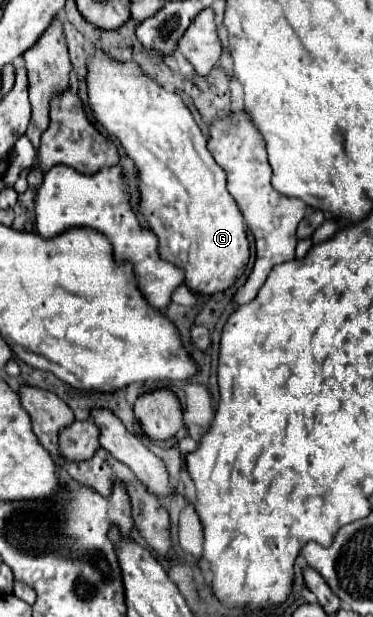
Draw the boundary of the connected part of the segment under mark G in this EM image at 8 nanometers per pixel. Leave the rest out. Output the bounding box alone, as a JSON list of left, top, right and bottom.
[88,55,250,295]

